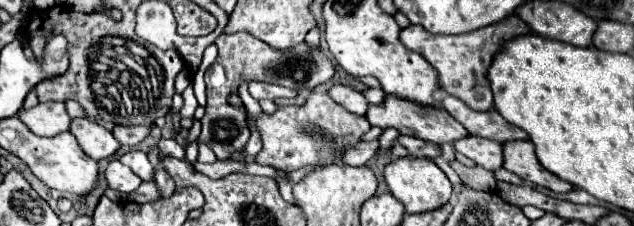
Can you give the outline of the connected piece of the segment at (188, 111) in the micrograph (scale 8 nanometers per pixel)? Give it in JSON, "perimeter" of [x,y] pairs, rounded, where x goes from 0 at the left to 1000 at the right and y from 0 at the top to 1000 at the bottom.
{"perimeter":[[[298,381],[298,389],[292,389],[292,407],[285,416],[289,425],[289,478],[285,478],[285,522],[304,522],[304,504],[308,504],[308,487],[311,487],[311,434],[308,434],[308,416],[304,416],[304,381]]]}

